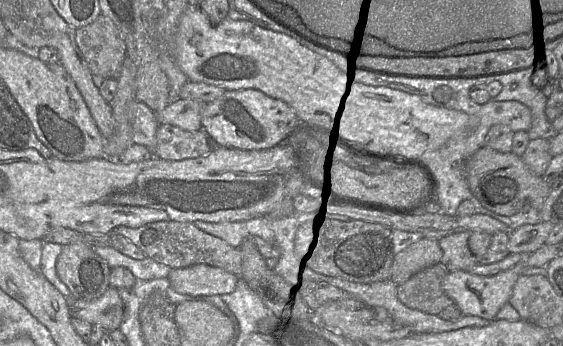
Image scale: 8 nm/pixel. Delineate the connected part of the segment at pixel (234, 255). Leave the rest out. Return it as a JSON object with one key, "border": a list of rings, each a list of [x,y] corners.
{"border":[[[177,221],[150,222],[137,228],[117,227],[113,233],[122,235],[139,247],[147,257],[171,268],[184,268],[195,264],[216,266],[240,277],[242,254],[240,248],[197,228],[194,223]]]}

